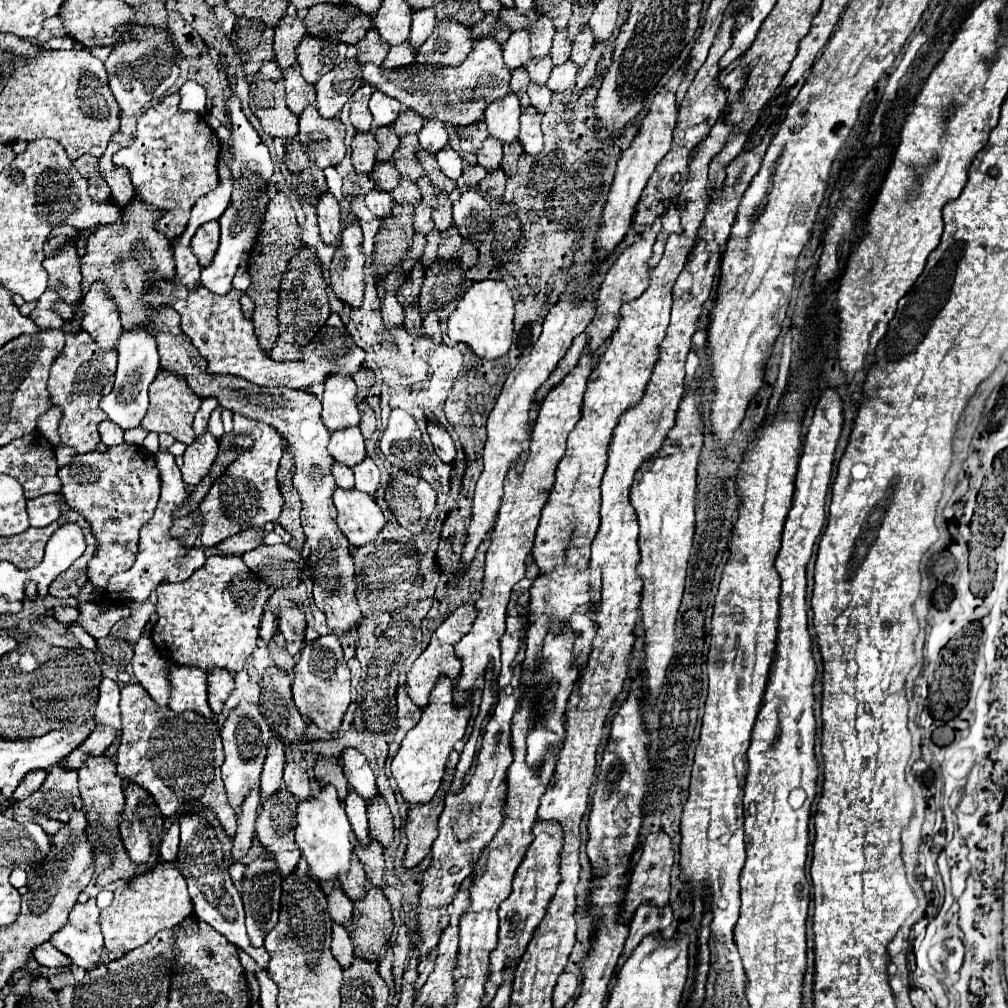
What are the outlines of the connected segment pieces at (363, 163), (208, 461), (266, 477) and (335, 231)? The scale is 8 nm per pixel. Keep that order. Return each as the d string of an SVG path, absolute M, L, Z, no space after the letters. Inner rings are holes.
M360 132L352 140L352 166L358 174L370 174L376 164L376 138L372 132Z
M204 434L196 442L192 442L184 452L184 464L180 468L186 484L196 486L210 470L214 458L218 454L218 440L212 434Z
M234 414L234 430L232 434L244 434L254 438L254 446L244 450L228 470L214 482L206 498L200 502L202 512L202 546L212 548L222 540L238 534L240 530L264 526L268 522L276 522L282 510L282 494L276 482L278 462L282 458L282 438L280 434L262 422L254 422Z
M330 192L322 194L316 212L318 212L318 226L324 244L334 244L342 232L342 216L340 216L338 200Z

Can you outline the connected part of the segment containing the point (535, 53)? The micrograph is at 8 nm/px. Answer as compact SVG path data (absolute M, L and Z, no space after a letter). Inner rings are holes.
M538 18L538 22L530 28L530 56L540 58L550 52L552 46L552 36L554 36L554 26L548 18Z

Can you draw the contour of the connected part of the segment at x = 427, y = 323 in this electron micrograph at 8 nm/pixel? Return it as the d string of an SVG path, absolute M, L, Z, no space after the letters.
M430 312L430 314L424 318L424 334L426 334L432 342L436 342L436 344L442 342L442 334L440 334L440 326L438 326L438 316L436 316L436 312Z

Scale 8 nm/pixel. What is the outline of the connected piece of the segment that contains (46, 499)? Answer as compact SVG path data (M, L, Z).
M60 492L44 494L44 496L38 496L38 498L30 500L30 502L28 502L30 526L32 526L32 528L50 526L52 522L56 522L56 520L60 518L62 506L64 506L64 498L62 498Z

